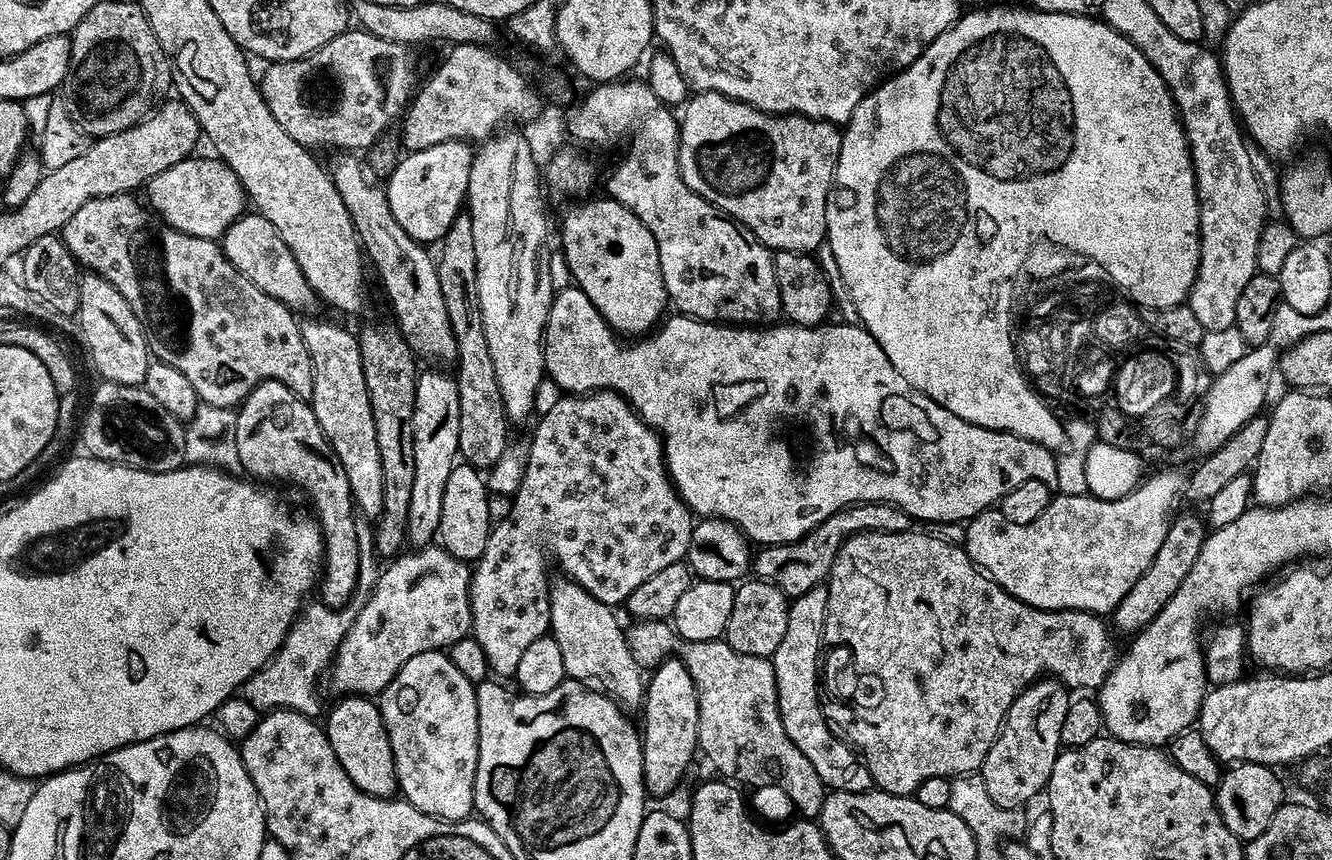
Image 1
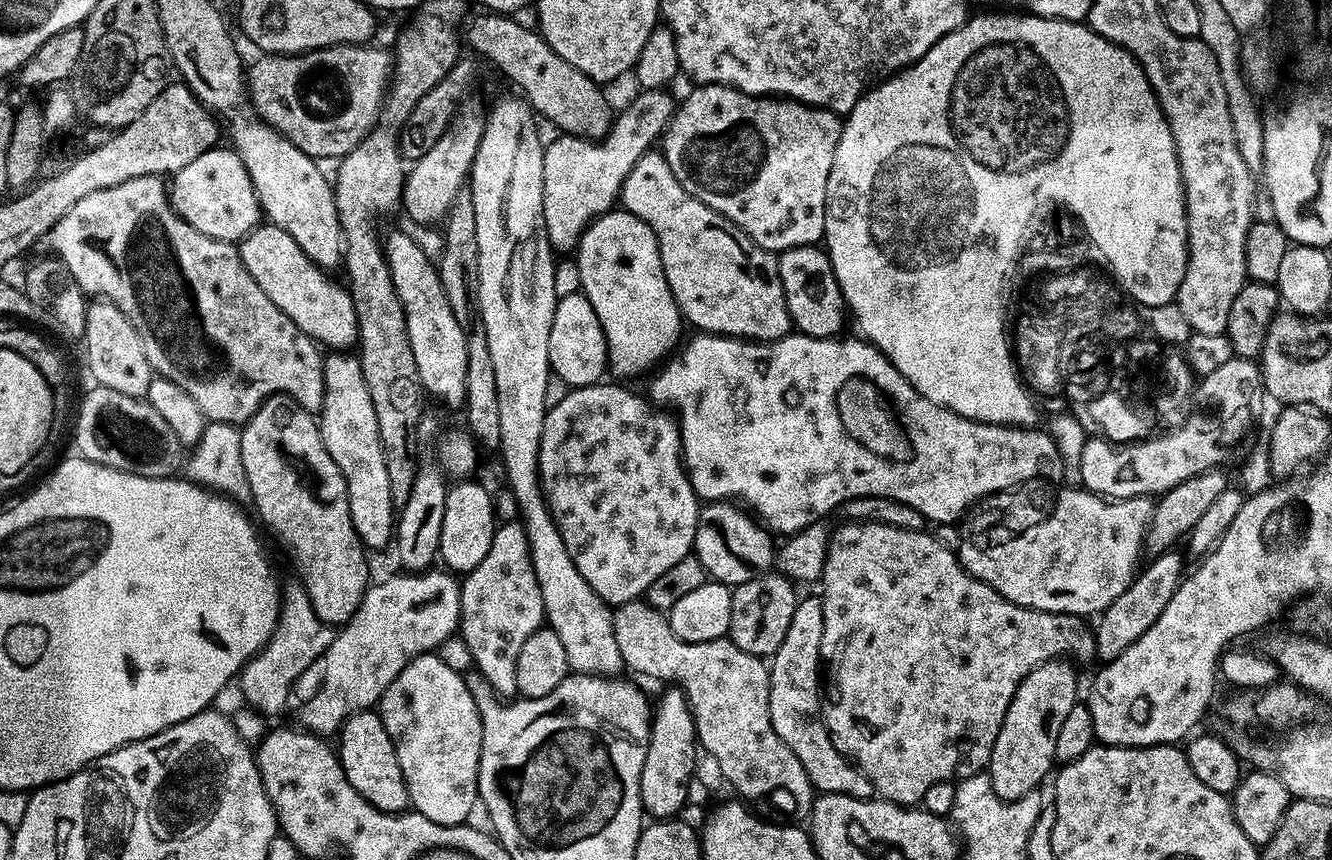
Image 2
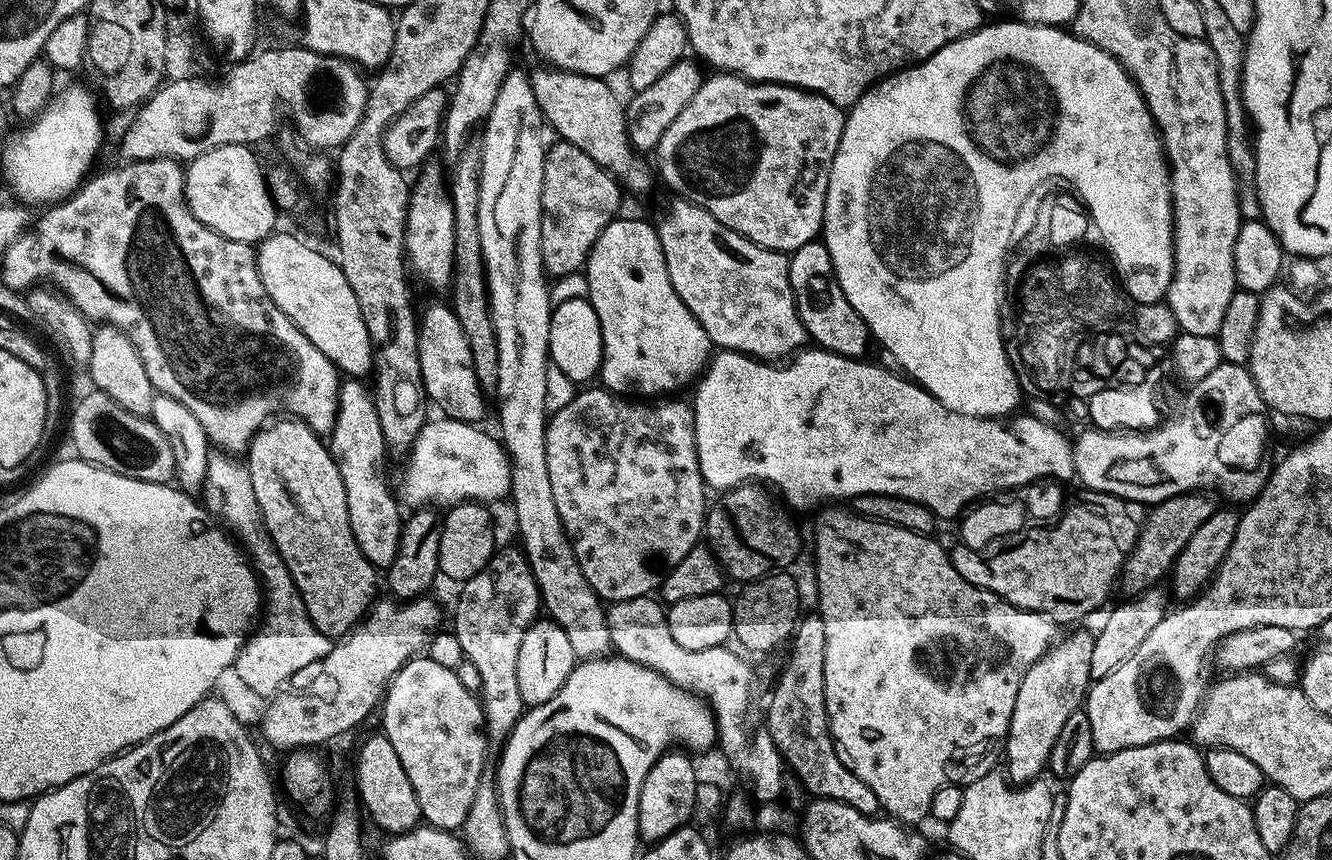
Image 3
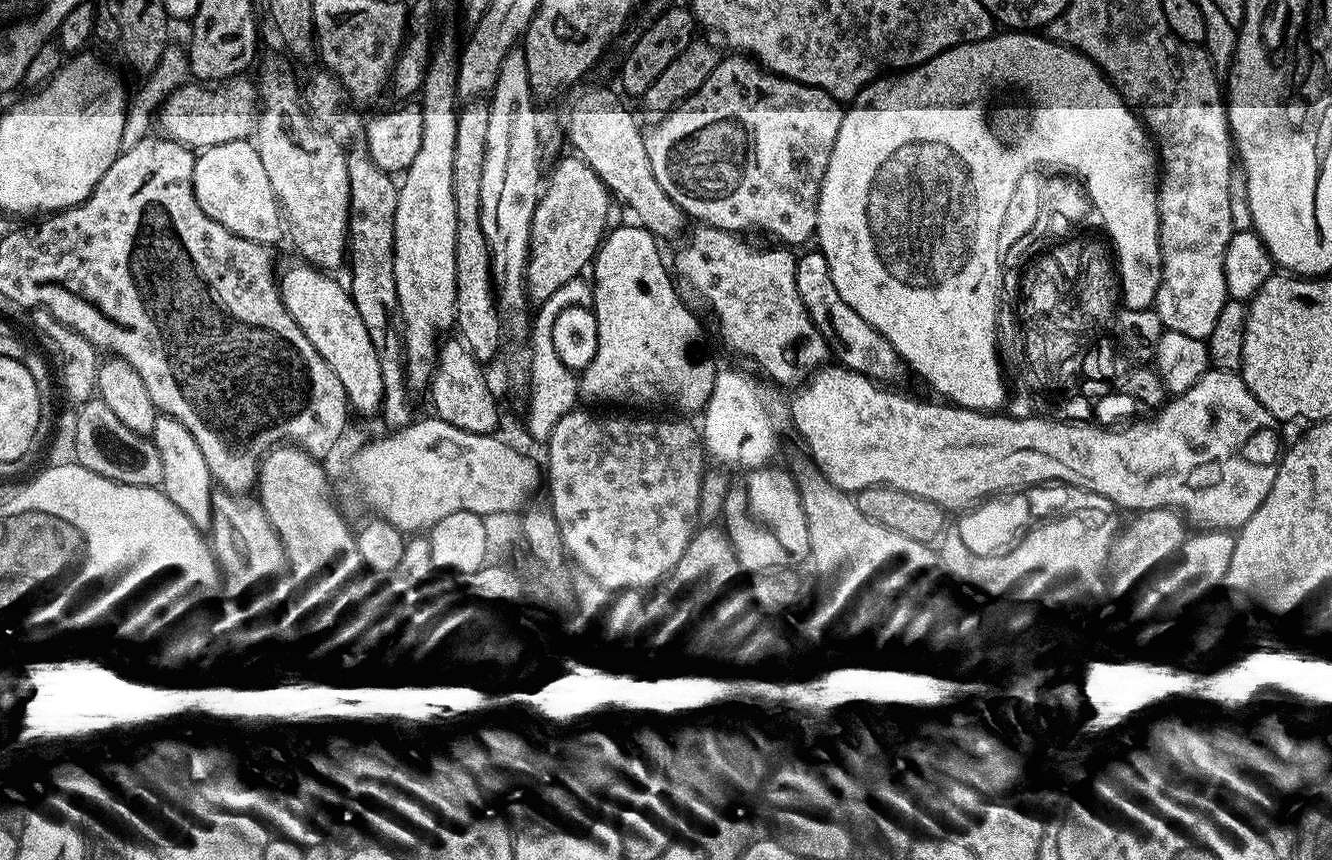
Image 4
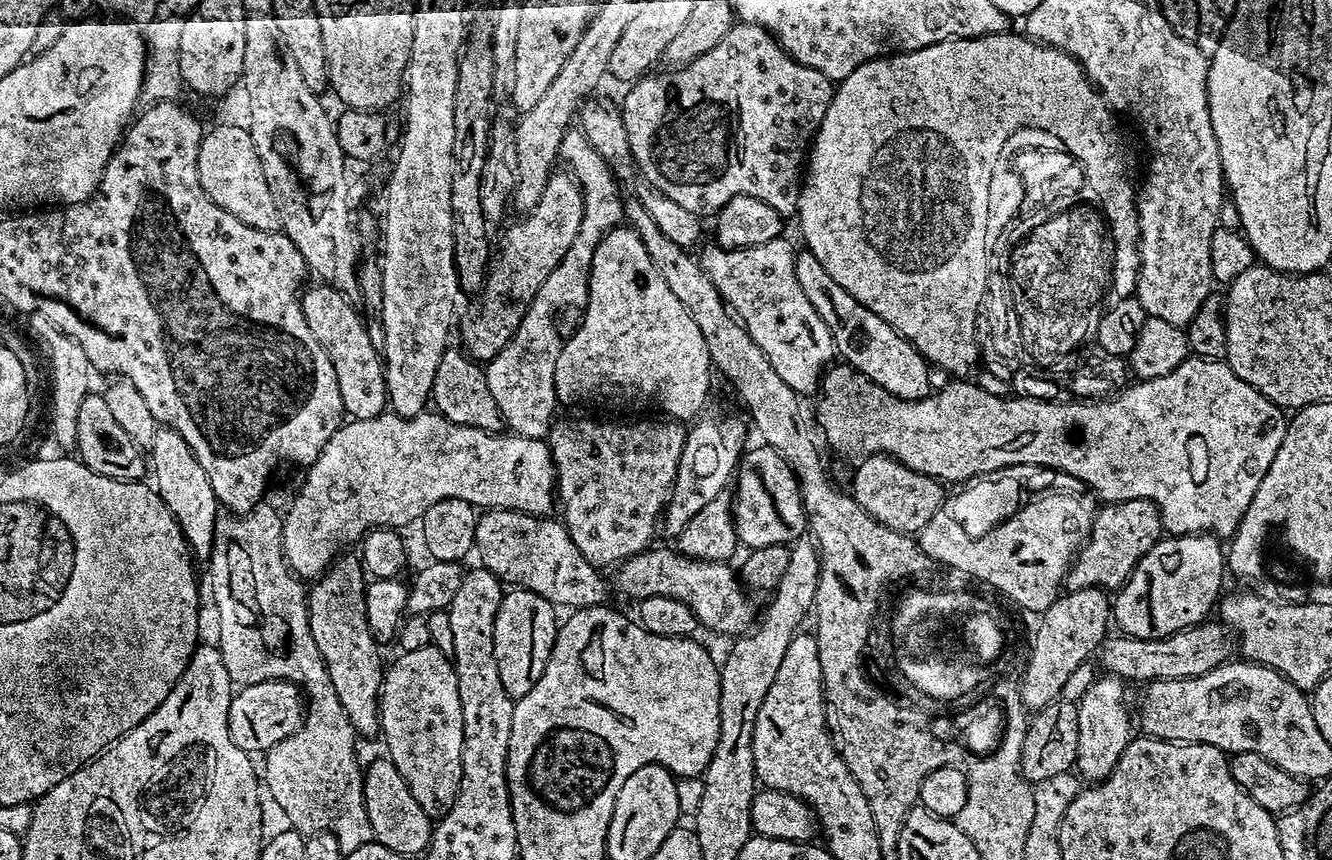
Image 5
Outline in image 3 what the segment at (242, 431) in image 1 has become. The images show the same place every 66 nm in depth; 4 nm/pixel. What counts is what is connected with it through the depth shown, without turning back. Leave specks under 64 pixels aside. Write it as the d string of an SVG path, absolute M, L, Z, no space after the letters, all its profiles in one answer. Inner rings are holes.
M276 418L265 424L248 443L246 467L266 530L286 570L290 570L310 622L314 622L325 638L347 636L377 599L378 569L358 550L358 542L354 542L346 506L346 486L329 445L298 418Z

